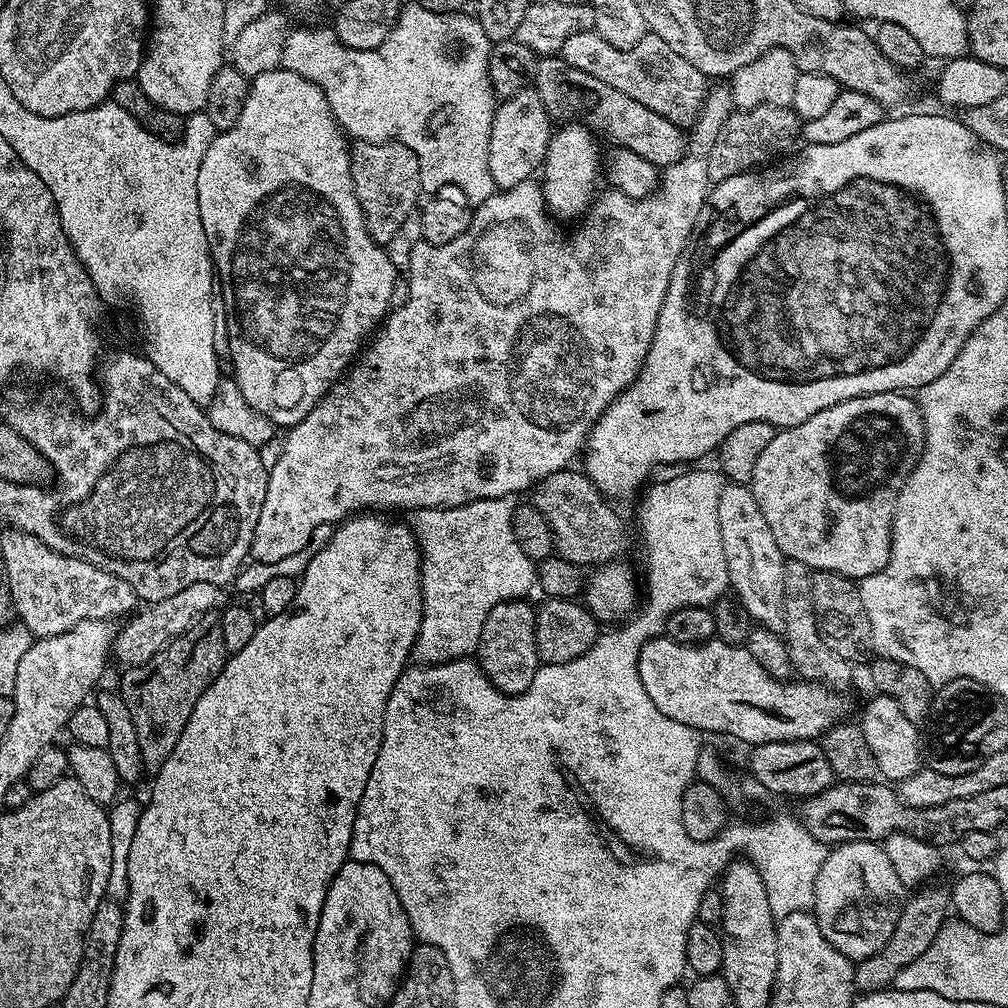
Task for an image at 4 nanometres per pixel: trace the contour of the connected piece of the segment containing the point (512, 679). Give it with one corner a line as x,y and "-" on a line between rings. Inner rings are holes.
524,598
498,602
486,614
486,626
482,626
478,663
488,683
504,696
517,696
526,691
541,665
540,655
536,653
536,608
528,602

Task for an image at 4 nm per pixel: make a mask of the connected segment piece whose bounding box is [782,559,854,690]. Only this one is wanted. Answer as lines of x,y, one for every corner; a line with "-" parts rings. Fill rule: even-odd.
785,559
784,561
784,626
782,635
790,650
790,662
793,673
799,679
810,680
814,684
825,684
833,690
844,690
852,680
853,665
849,664
846,658
838,658
826,642
822,642
822,634
818,634
818,622
814,614
814,598
810,598
810,582
812,581
813,569
807,568
802,562

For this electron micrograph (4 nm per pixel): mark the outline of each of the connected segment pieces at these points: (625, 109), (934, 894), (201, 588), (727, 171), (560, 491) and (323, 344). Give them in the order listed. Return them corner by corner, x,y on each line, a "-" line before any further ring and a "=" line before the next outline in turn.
559,55
541,56
536,62
534,87
542,98
549,116
556,122
579,122
593,133
612,140
613,145
634,150
634,154
646,158
655,168
666,169
678,162
686,154
685,129
674,126
674,122
666,122
662,114
654,114
642,102
634,102
622,90
614,90
606,82
594,78
594,74
586,74
586,70
578,70
578,66
570,66
=
928,884
913,891
900,909
894,933
887,939
883,950
861,961
856,967
856,987
864,994
887,991
895,985
898,974
908,965
912,965
933,944
938,930
946,923
950,912
950,896
947,887
=
194,582
194,586
186,586
186,590
178,590
178,594
170,594
170,598
162,598
149,603
144,606
144,609
141,607
127,621
129,624
115,633
115,640
110,651
115,663
117,660
120,666
131,666
150,662
150,658
154,658
154,654
158,654
158,650
162,650
171,640
178,638
183,632
195,626
205,612
216,612
223,609
226,604
224,592
225,589
221,585
=
764,103
757,108
733,111
707,154
706,170
709,181
718,185
726,178
734,178
743,172
771,165
771,160
798,140
801,132
802,121
791,107
783,108
=
565,470
550,474
531,493
531,503
546,518
556,539
555,555
566,562
581,566
599,566
619,561
628,548
628,532
620,516
611,508
604,493
597,490
590,477
583,471
=
281,66
266,74
251,77
246,106
242,106
238,122
234,122
234,126
224,132
217,132
210,150
206,150
206,158
202,158
202,166
198,166
196,185
202,230
206,230
208,246
212,249
212,262
219,287
220,284
224,287
224,300
232,307
228,312
228,348
232,351
232,368
236,371
234,381
249,406
272,420
276,426
291,426
304,420
306,414
310,414
313,406
325,396
332,385
349,371
366,341
389,315
392,297
398,287
398,273
390,262
387,251
376,244
366,230
364,210
356,197
350,174
349,151
349,137
332,117
326,94
314,82
302,78
302,74
294,74

